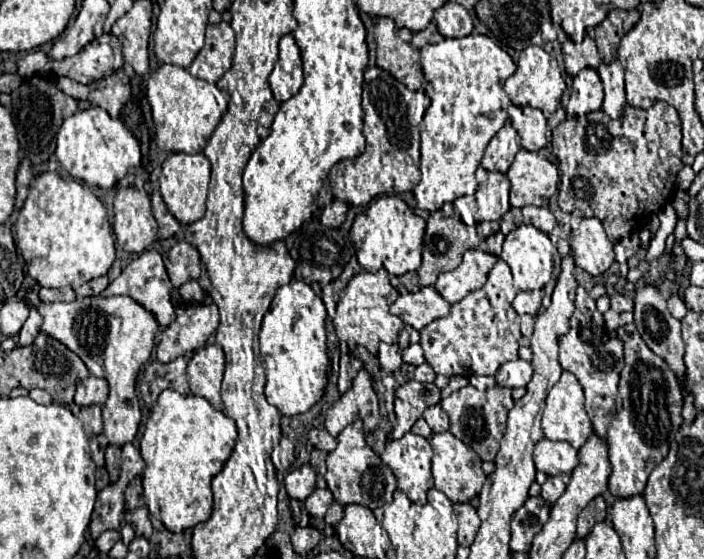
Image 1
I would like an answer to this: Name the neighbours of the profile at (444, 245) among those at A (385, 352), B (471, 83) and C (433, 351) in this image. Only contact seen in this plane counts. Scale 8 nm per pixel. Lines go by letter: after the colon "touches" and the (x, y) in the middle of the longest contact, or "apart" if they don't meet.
A: apart
B: touches (442, 205)
C: apart

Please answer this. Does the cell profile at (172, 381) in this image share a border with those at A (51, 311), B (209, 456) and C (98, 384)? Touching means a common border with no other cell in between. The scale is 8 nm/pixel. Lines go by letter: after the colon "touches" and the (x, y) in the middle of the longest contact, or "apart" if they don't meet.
A: touches (141, 370)
B: touches (165, 390)
C: apart

